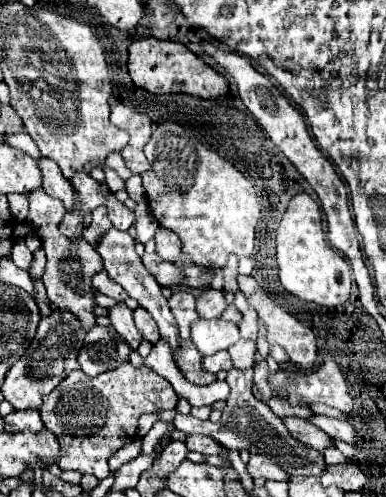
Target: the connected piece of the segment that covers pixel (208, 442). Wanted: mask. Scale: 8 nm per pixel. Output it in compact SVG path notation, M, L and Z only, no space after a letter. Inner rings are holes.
M188 436L186 438L186 446L192 452L200 452L200 454L218 454L218 450L224 450L224 446L220 442L214 442L214 438L210 436Z

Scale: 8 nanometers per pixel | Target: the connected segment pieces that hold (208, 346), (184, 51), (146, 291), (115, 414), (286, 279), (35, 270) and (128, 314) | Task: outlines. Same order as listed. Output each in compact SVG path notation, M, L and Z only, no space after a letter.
M198 318L192 326L190 340L196 344L196 348L204 354L216 354L218 350L230 348L234 342L240 340L240 330L236 324L226 322L222 318L218 320L204 320Z
M140 38L128 48L128 74L132 82L152 94L170 94L184 92L198 98L218 98L220 96L220 80L222 74L208 66L202 56L190 52L184 44L172 40L158 38Z
M110 228L110 230L102 236L102 240L98 242L96 250L98 250L98 254L100 254L102 260L104 260L104 270L108 272L108 276L110 276L114 282L118 282L118 284L128 292L130 298L138 300L138 304L140 304L144 310L148 310L148 312L152 314L152 318L158 322L158 328L160 328L162 338L168 338L168 342L170 342L170 346L172 346L172 352L176 352L178 346L180 346L180 342L178 342L178 326L176 326L176 322L174 322L174 316L170 314L168 300L162 296L162 288L158 286L156 278L144 268L142 258L134 252L134 238L132 238L128 232Z
M124 362L118 370L86 378L82 370L70 372L46 398L42 398L42 422L56 434L62 454L58 466L62 470L78 470L82 474L94 474L104 480L108 470L108 458L120 446L136 436L138 416L146 412L162 412L176 408L178 394L172 384L158 376L150 366L132 366Z
M304 192L290 200L288 210L284 212L276 230L276 260L282 286L296 298L328 308L348 300L352 288L350 266L336 250L326 244L326 236L322 232L322 212L316 200Z
M40 248L40 250L34 252L34 262L32 262L32 266L30 266L30 276L32 276L32 278L40 278L42 272L44 272L44 264L46 264L46 258L44 258L44 254L42 254L42 248Z
M118 302L116 306L112 306L108 310L108 318L110 318L112 326L116 328L116 332L130 344L132 350L136 350L140 346L140 342L142 342L142 336L140 336L140 332L134 326L132 310L124 302Z

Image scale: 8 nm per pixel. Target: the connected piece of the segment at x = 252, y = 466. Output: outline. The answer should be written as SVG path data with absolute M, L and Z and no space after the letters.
M262 454L250 456L248 472L252 478L258 478L258 476L266 480L288 480L290 478L286 470L282 470L280 466L274 466L274 462L270 462L270 458L262 458Z

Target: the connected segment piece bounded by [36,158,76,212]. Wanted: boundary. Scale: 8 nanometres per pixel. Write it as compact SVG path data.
M38 158L36 164L38 164L40 172L42 172L42 188L44 188L44 192L48 192L54 198L60 198L68 212L74 210L76 208L74 190L70 186L70 182L62 176L58 166L54 166L54 162L50 162L48 158Z

